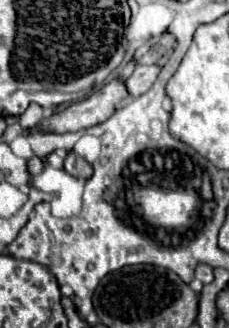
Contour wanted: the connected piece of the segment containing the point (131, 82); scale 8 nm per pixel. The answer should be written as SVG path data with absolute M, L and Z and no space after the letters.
M136 65L136 71L126 81L130 97L138 97L146 93L154 85L160 69L162 69L160 65Z

